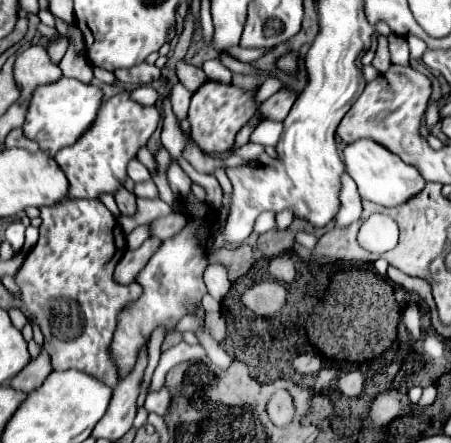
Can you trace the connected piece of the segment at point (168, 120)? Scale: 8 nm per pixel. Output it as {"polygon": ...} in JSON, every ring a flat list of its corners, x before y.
{"polygon":[[169,95,163,97,163,131,161,131,161,143,165,145,165,149,173,155,173,157,179,157,181,151,183,151,183,145,185,145,185,137,181,133,181,127,177,123,177,117,175,113,171,111,171,101,169,101]]}

